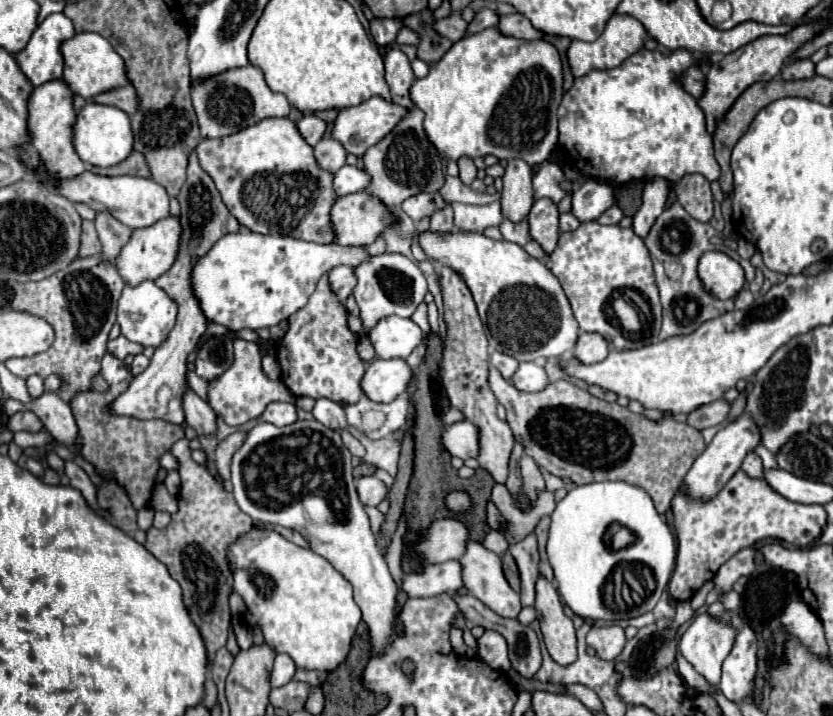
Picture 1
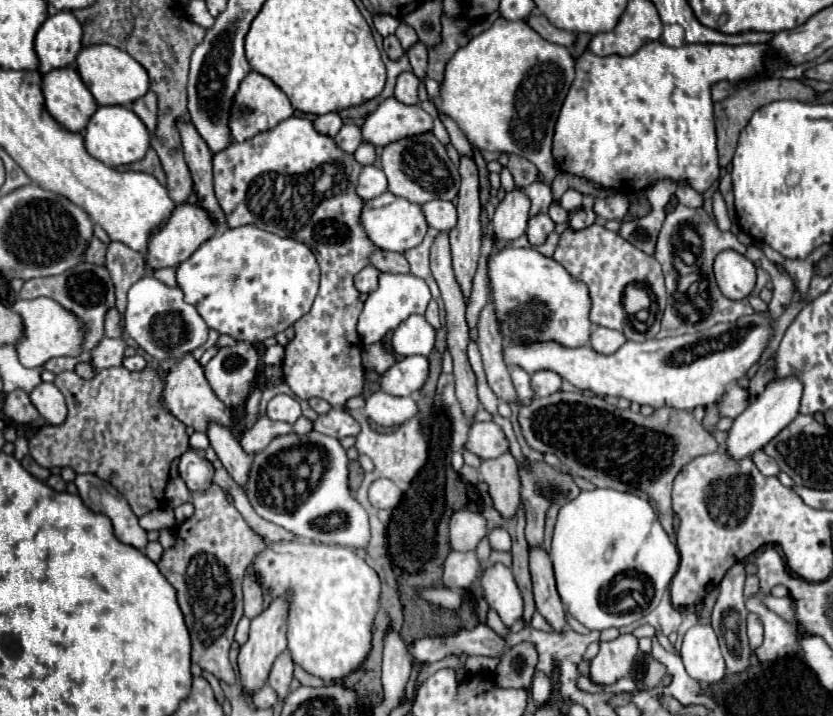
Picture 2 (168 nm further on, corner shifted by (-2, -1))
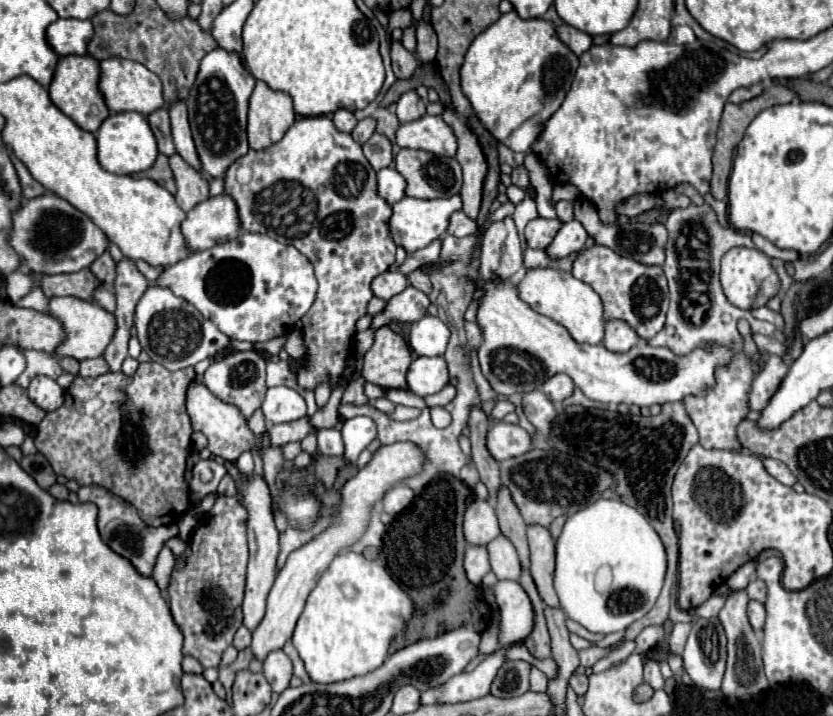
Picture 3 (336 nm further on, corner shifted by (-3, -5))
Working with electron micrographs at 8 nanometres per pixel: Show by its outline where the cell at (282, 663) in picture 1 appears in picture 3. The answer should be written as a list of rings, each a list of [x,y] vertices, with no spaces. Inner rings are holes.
[[[274,651],[264,661],[264,677],[268,679],[274,693],[282,693],[290,685],[292,663],[284,651]]]

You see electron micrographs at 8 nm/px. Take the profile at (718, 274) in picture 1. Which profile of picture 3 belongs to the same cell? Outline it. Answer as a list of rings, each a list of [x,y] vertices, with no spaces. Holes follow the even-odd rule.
[[[734,247],[730,249],[724,259],[722,259],[722,271],[720,271],[720,281],[726,299],[740,307],[740,309],[756,309],[766,305],[770,297],[778,293],[778,277],[776,271],[770,263],[770,257],[766,257],[758,249],[748,249],[748,247]]]

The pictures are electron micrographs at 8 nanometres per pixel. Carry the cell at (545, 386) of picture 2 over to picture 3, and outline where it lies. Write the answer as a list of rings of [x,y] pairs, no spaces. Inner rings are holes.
[[[560,373],[560,375],[550,377],[550,379],[542,385],[542,389],[544,389],[544,393],[548,395],[550,401],[564,401],[566,397],[572,395],[574,383],[572,383],[572,379],[570,379],[568,375],[562,375],[562,373]]]

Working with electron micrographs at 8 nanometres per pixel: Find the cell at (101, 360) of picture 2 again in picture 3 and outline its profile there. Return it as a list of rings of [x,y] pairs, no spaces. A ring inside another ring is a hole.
[[[104,355],[94,357],[94,359],[84,359],[80,361],[80,373],[82,377],[98,377],[108,373],[108,363],[104,363]]]

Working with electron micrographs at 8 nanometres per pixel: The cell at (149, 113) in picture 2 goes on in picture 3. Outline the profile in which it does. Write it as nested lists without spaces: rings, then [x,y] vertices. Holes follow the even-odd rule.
[[[166,107],[156,109],[156,111],[150,113],[146,119],[148,119],[150,127],[152,127],[152,133],[154,133],[156,141],[158,141],[160,153],[172,155],[176,149],[174,149],[172,135],[170,135],[170,117],[168,117],[168,109],[166,109]]]

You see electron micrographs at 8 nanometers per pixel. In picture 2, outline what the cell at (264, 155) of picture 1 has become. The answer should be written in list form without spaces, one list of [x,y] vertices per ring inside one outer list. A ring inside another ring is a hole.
[[[289,117],[275,129],[259,133],[243,143],[231,143],[227,149],[213,155],[215,195],[229,227],[253,223],[259,229],[279,237],[301,241],[303,245],[311,247],[313,255],[317,257],[321,287],[311,311],[293,325],[295,339],[285,347],[283,373],[287,385],[299,399],[321,397],[333,407],[343,407],[349,397],[361,395],[365,377],[365,369],[361,365],[361,339],[355,329],[363,301],[359,299],[361,293],[353,285],[353,277],[369,265],[369,257],[377,251],[377,247],[361,225],[361,209],[365,201],[355,191],[361,169],[363,165],[359,165],[351,153],[345,153],[333,137],[319,133],[307,117]]]

